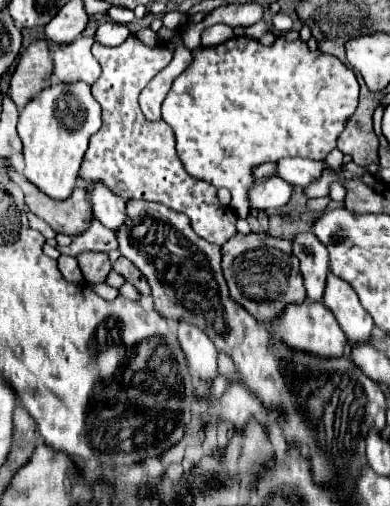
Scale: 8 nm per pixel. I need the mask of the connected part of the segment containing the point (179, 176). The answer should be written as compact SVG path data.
M131 34L123 44L113 48L93 44L93 56L103 68L101 78L91 86L95 100L103 108L103 126L91 136L79 170L79 176L85 180L87 188L101 180L125 200L145 198L161 202L171 210L187 214L193 230L207 242L219 246L225 244L233 234L237 234L237 214L219 202L215 187L203 180L195 180L185 172L175 154L175 136L171 126L163 120L147 120L137 102L141 90L171 62L171 44L163 42L157 48L149 48L135 34Z

